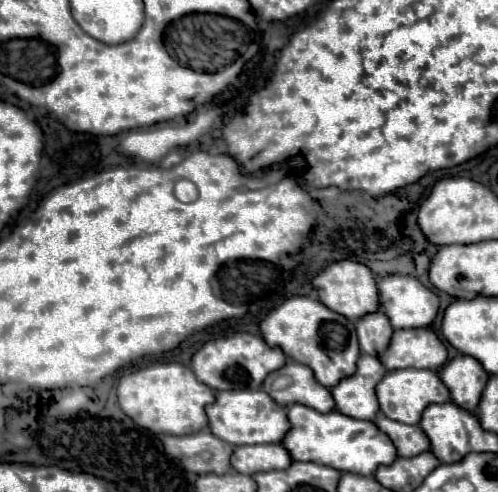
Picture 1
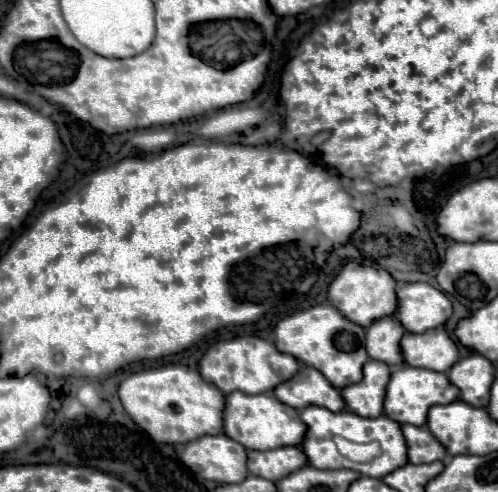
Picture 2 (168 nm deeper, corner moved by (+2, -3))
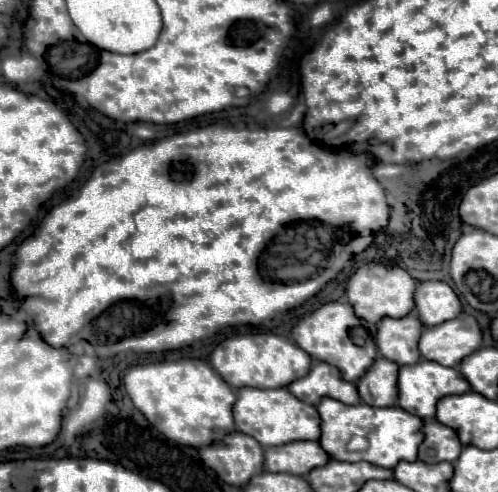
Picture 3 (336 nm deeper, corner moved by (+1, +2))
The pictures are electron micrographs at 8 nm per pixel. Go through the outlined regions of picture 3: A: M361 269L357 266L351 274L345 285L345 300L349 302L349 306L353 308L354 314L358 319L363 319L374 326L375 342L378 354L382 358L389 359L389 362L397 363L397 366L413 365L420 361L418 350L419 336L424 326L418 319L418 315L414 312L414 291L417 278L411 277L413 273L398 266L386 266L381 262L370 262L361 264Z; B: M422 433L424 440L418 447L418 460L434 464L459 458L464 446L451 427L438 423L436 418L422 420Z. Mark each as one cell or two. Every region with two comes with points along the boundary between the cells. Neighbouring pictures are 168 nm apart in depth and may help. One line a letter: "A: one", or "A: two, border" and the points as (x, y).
A: two, border (412, 311), (398, 318), (385, 315), (373, 325)
B: one

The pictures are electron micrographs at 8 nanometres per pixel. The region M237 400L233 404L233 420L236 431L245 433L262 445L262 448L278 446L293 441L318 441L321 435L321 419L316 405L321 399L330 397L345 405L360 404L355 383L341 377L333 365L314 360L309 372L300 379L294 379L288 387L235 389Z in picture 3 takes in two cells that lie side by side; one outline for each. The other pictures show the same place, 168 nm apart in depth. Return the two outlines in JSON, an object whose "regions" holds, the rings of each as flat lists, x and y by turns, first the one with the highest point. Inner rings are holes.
{"regions":[[[314,360,309,372,300,379,294,379,286,389,301,402,316,406,321,399,330,397,345,405,360,404,360,398,355,383,350,383,341,377,333,365]],[[241,387,235,389,237,400,233,404,233,420,236,431,245,433,262,445,262,448,278,446,293,441,318,441,321,435,321,419,316,406,301,402,289,390,283,388]]]}

